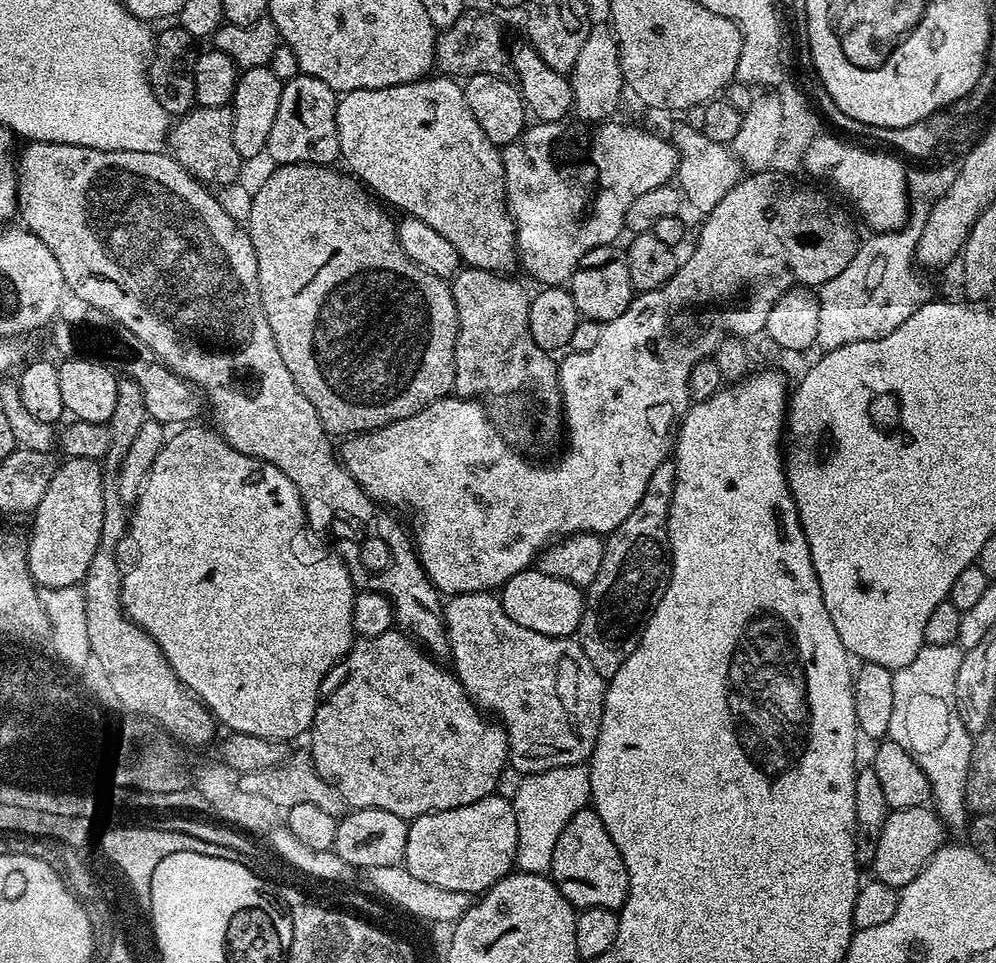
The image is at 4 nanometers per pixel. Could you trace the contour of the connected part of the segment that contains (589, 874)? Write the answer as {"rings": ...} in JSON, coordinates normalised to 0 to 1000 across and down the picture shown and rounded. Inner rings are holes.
{"rings":[[[591,837],[580,841],[580,845],[576,845],[576,849],[572,849],[572,854],[568,854],[568,862],[564,862],[564,866],[560,869],[560,874],[556,877],[556,891],[554,892],[554,904],[552,907],[553,917],[558,919],[558,924],[574,938],[575,943],[585,945],[588,943],[612,943],[621,945],[626,943],[629,933],[631,931],[631,904],[629,903],[629,895],[624,891],[624,887],[620,887],[620,879],[616,879],[616,870],[612,870],[612,866],[608,866],[608,858],[604,858],[604,849],[600,849],[598,840]]]}

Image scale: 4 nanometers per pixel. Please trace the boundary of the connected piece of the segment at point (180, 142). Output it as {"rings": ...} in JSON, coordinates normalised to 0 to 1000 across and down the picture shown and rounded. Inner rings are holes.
{"rings":[[[194,111],[188,120],[182,120],[172,130],[167,146],[171,160],[179,167],[192,183],[204,189],[206,192],[228,193],[238,186],[237,183],[243,173],[243,167],[239,156],[235,156],[235,123],[232,111],[227,112],[203,112]]]}

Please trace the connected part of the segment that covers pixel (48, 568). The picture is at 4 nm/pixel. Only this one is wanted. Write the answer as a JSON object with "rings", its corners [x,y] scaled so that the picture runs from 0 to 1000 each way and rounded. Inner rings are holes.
{"rings":[[[86,476],[65,477],[57,485],[42,521],[31,533],[32,553],[27,553],[28,591],[40,611],[65,611],[83,603],[102,559],[104,491],[101,483]]]}

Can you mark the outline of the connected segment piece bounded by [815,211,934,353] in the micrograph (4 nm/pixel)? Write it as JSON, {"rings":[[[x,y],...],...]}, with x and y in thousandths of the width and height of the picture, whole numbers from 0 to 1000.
{"rings":[[[917,219],[908,236],[901,237],[899,241],[881,241],[872,244],[872,249],[868,248],[857,264],[853,276],[849,276],[849,280],[845,280],[841,289],[833,289],[833,293],[825,296],[821,303],[823,321],[818,356],[818,360],[823,361],[824,367],[841,363],[841,359],[853,359],[853,355],[869,355],[886,351],[894,347],[894,343],[902,343],[902,339],[906,339],[906,334],[910,334],[910,330],[914,330],[918,322],[922,322],[937,310],[936,295],[923,287],[925,283],[920,273],[920,252],[928,238],[928,225],[927,219]]]}

